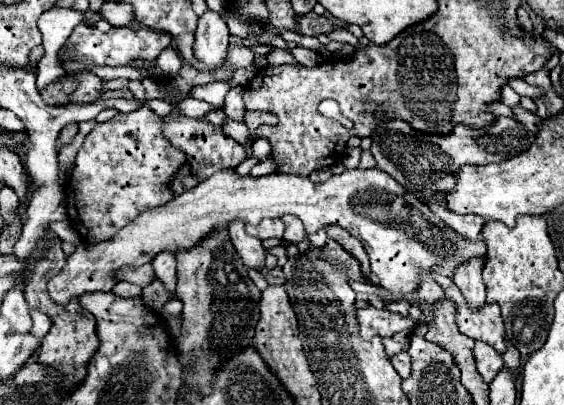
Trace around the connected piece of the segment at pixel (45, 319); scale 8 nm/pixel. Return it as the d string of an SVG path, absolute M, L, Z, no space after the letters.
M31 308L31 318L33 318L33 326L31 326L31 336L35 336L39 342L45 338L45 334L51 330L53 326L53 320L45 314L45 312L39 312L35 308Z

